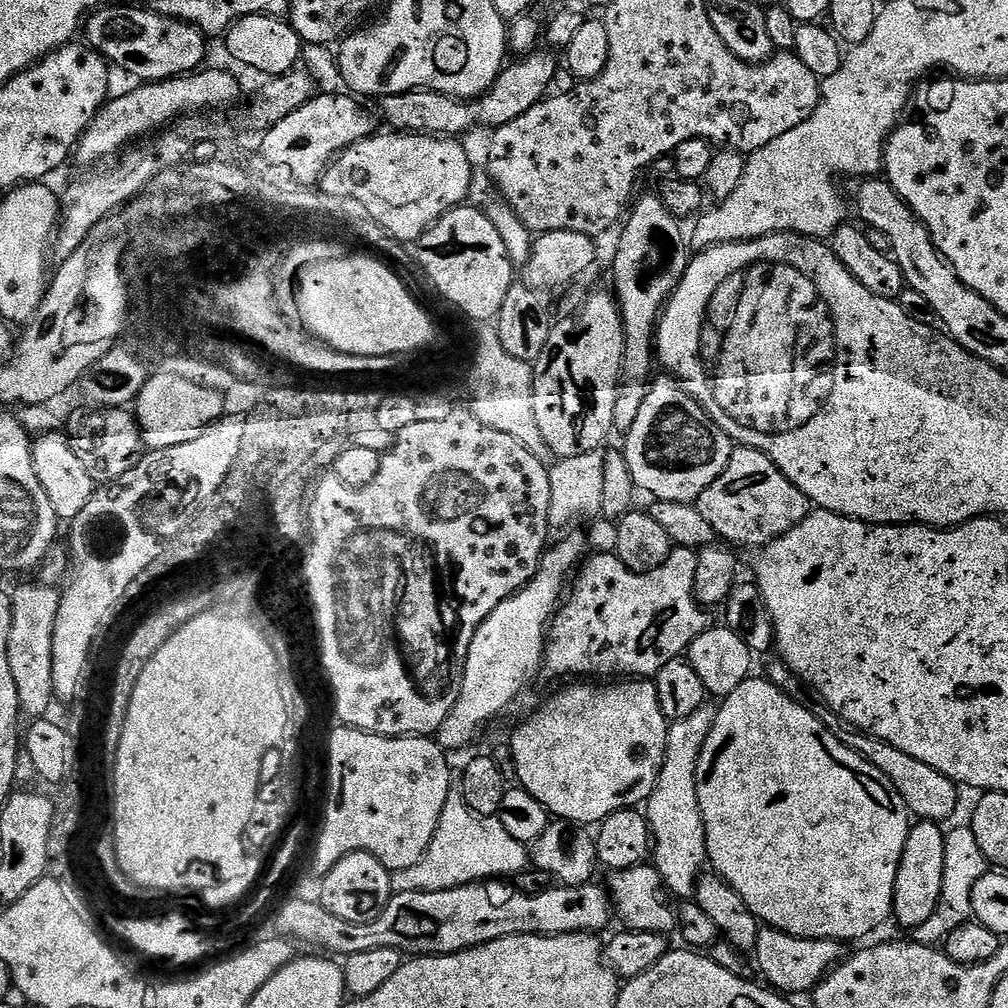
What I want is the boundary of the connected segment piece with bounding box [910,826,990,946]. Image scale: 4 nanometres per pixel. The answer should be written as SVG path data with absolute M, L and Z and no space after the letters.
M971 827L956 828L944 837L946 846L946 862L942 866L942 894L938 898L938 906L934 914L917 928L911 929L910 936L915 943L929 946L939 945L948 939L954 930L973 919L972 895L974 886L978 886L978 878L989 871L988 859L982 854L982 846L978 846L978 838L974 838Z

